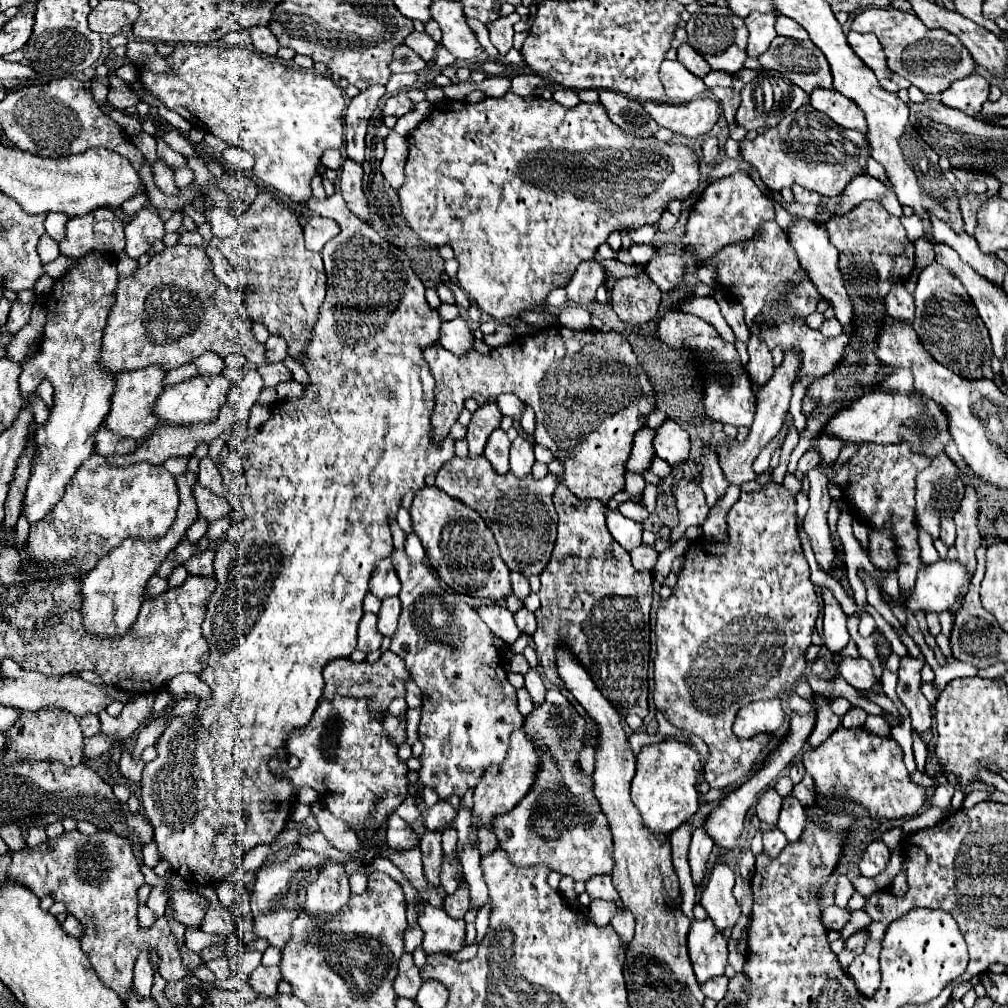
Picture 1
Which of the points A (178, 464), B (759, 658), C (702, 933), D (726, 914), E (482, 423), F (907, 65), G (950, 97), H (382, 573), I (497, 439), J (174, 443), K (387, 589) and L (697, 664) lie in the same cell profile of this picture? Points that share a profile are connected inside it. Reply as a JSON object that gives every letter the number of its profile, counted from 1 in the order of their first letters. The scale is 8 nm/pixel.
{"A":1,"B":2,"C":3,"D":4,"E":5,"F":6,"G":7,"H":8,"I":9,"J":10,"K":8,"L":2}

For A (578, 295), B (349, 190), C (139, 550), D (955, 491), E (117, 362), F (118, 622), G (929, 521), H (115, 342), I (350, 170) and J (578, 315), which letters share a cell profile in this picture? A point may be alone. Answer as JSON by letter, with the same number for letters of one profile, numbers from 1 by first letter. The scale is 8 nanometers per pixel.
{"A":1,"B":2,"C":3,"D":4,"E":5,"F":3,"G":4,"H":5,"I":2,"J":6}

